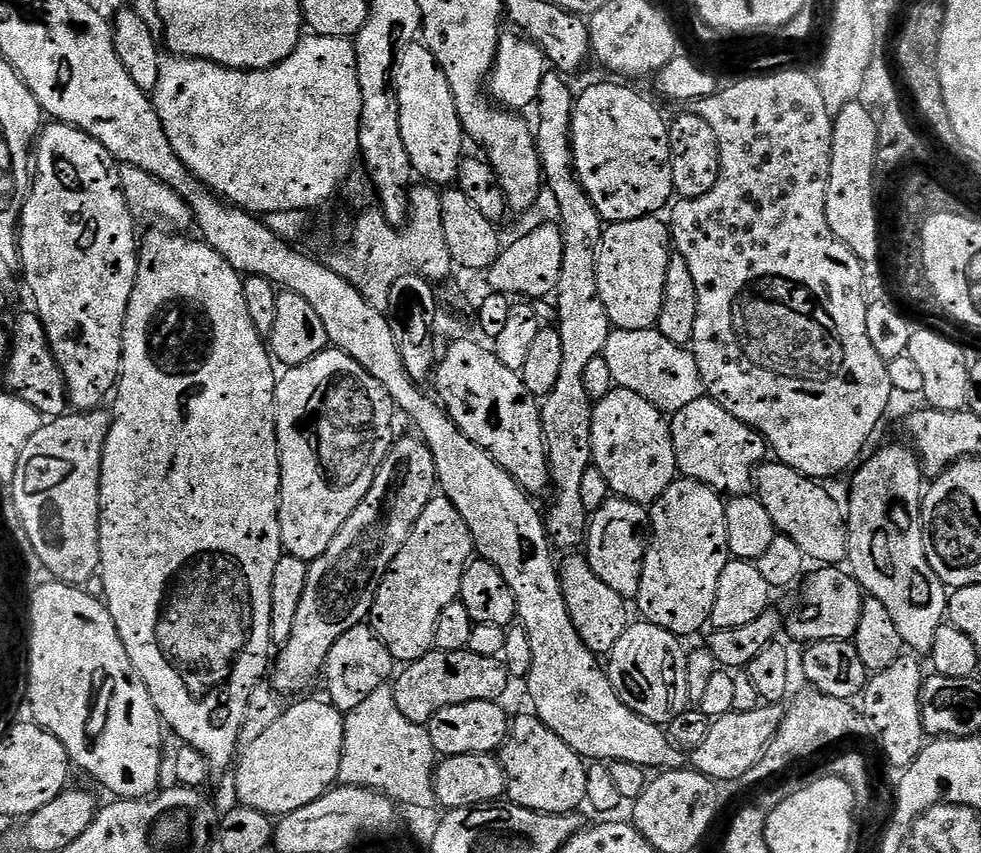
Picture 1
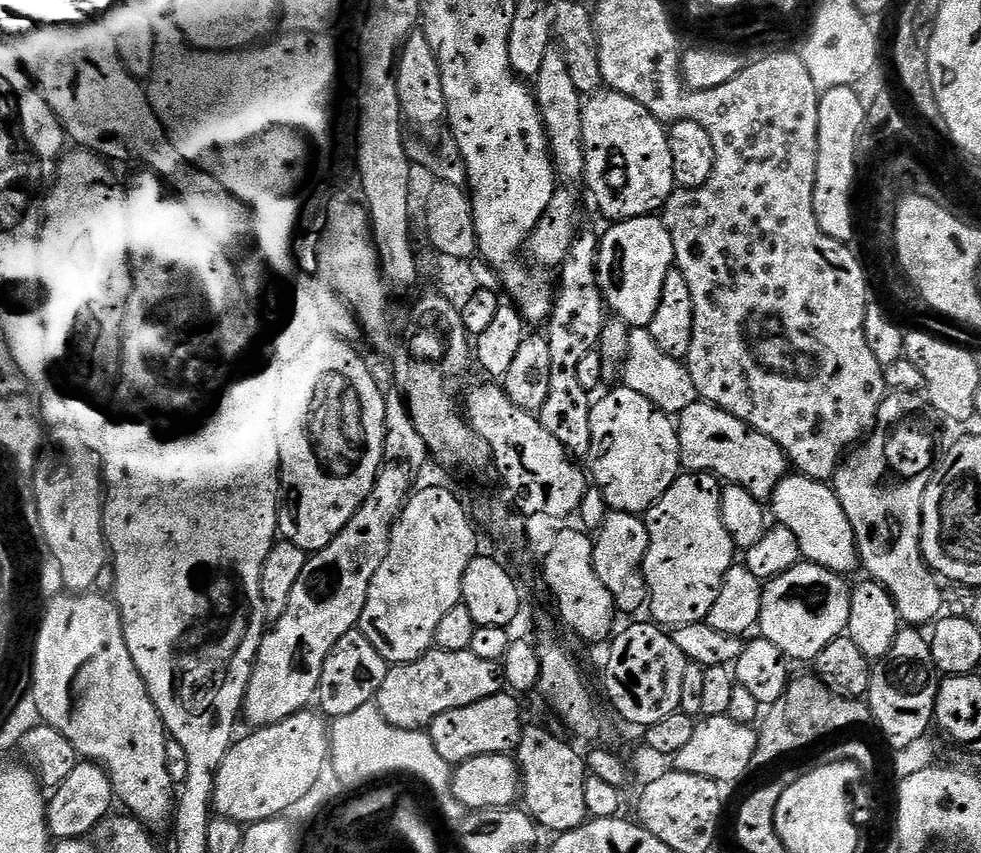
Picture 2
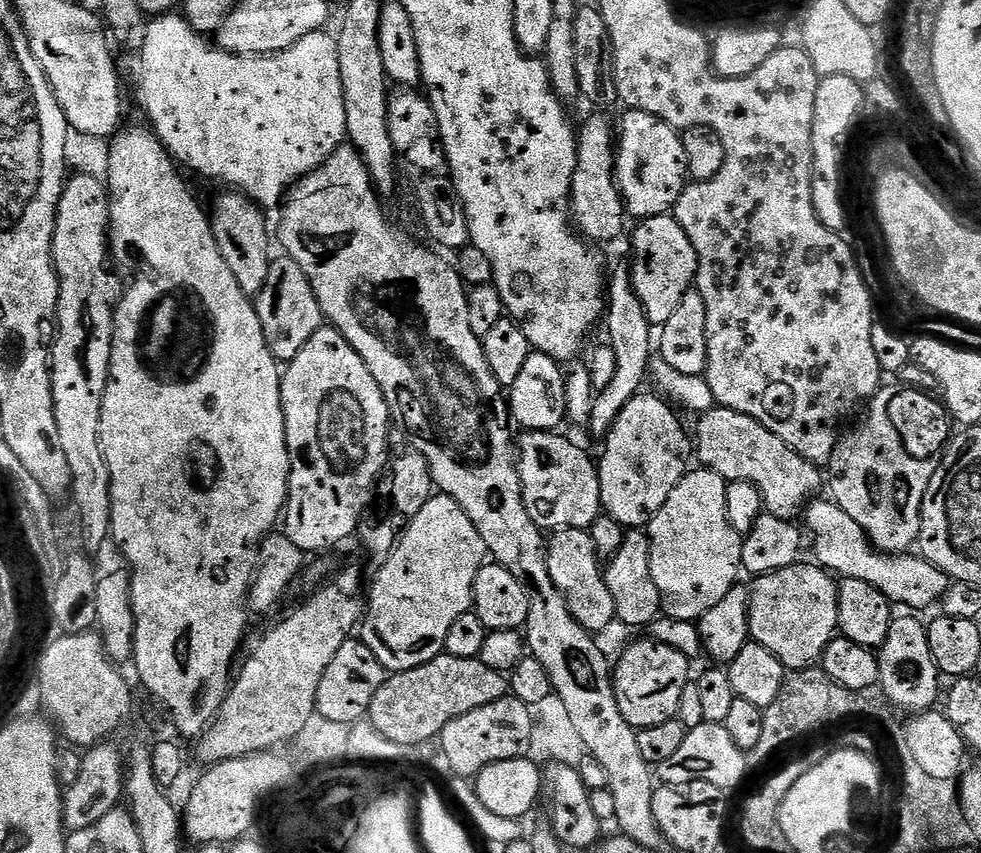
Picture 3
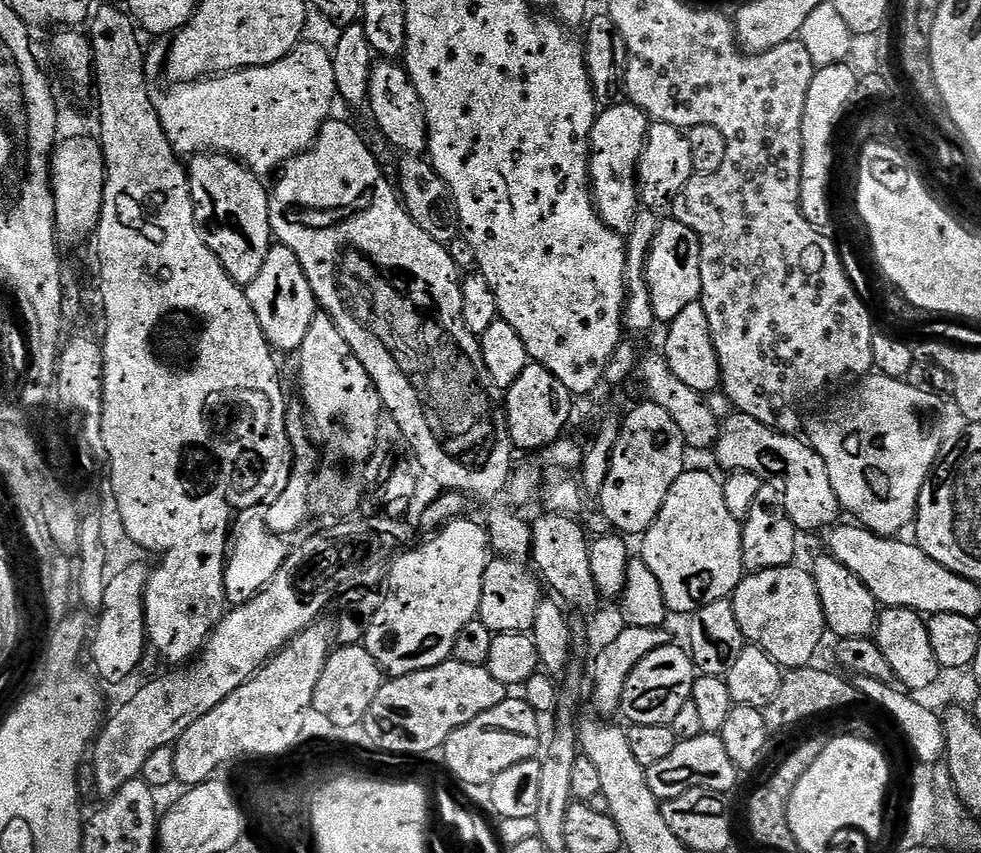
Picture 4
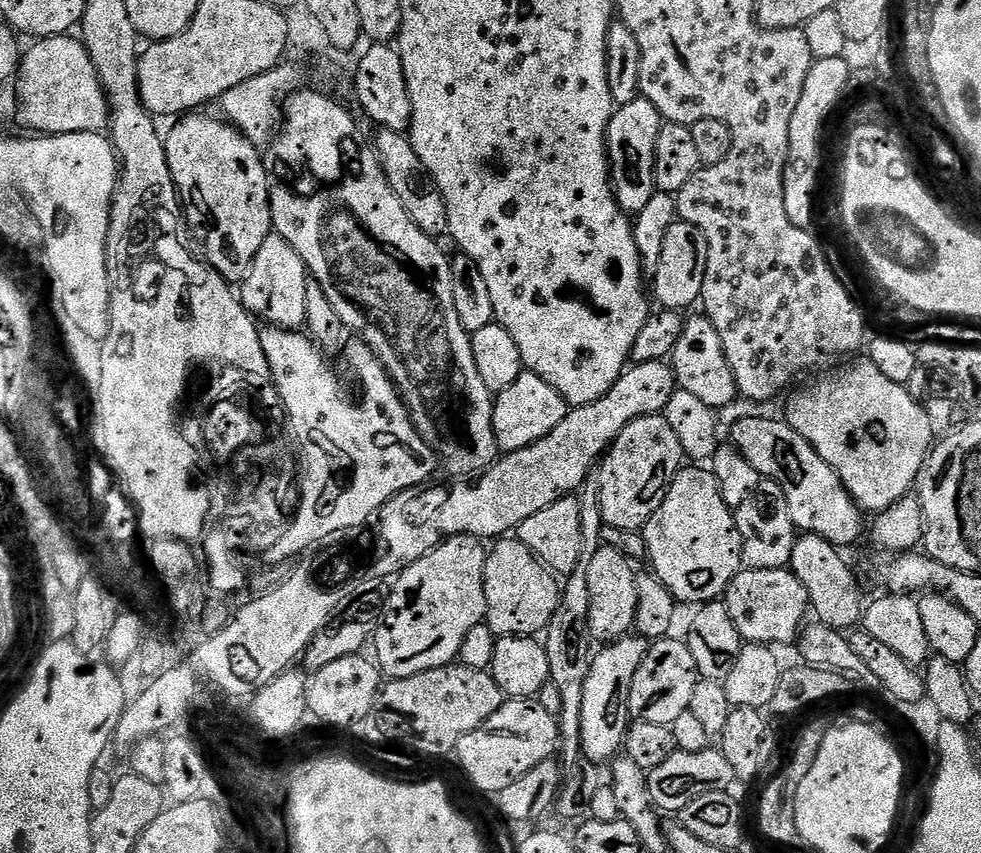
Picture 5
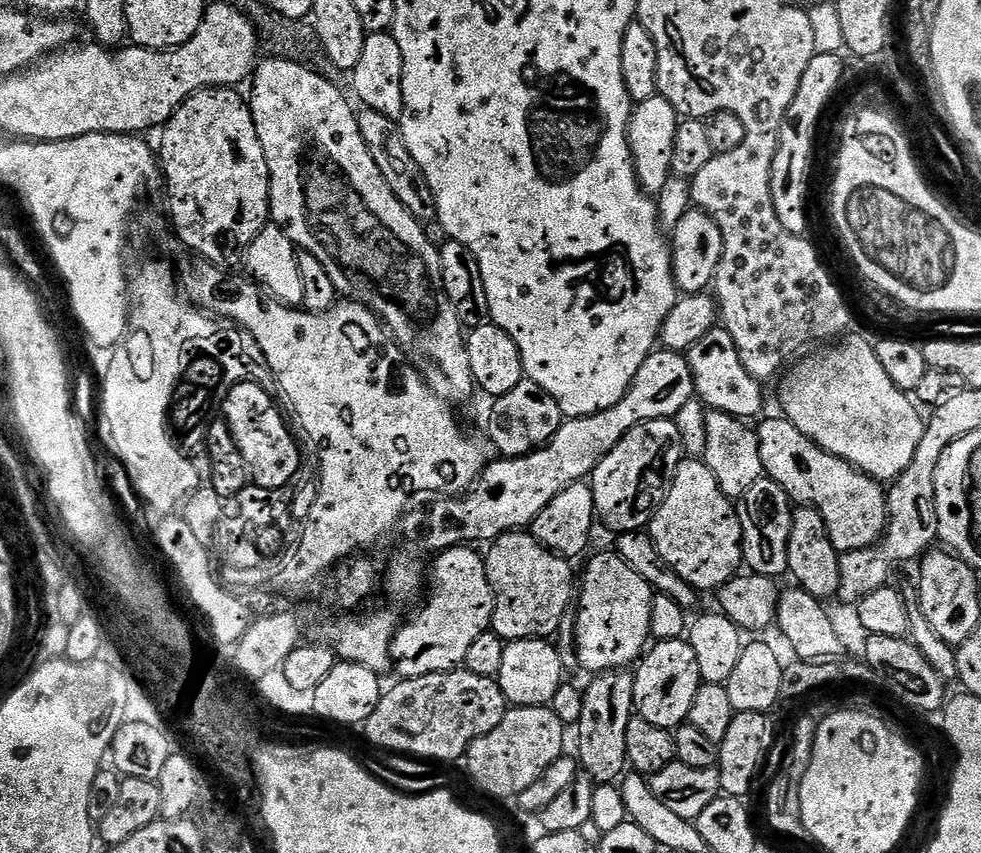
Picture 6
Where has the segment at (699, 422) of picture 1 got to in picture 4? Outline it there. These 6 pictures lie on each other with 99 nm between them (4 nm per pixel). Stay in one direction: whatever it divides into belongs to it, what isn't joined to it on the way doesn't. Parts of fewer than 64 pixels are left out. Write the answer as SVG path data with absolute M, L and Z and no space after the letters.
M733 411L721 423L715 454L717 462L725 468L725 473L749 472L761 482L773 484L784 495L786 514L790 514L790 522L794 522L801 533L816 532L819 528L831 529L841 519L840 499L834 494L834 486L830 486L830 470L812 449L812 445L799 435L778 432L758 422L758 418Z

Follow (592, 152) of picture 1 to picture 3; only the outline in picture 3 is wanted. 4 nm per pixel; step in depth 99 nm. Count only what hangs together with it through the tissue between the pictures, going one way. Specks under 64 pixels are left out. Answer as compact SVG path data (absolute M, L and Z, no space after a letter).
M628 110L620 124L624 133L615 141L616 162L614 175L620 187L620 196L629 217L662 216L675 209L689 179L686 150L681 133L666 122L645 112Z

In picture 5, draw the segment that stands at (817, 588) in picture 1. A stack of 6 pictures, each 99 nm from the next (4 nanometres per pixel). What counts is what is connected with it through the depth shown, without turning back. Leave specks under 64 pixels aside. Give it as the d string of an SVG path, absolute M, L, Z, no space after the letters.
M745 567L730 582L722 602L730 610L734 626L738 626L741 641L749 644L777 646L788 644L791 640L793 643L805 627L804 615L810 612L806 586L802 586L802 582L798 582L796 575L788 568L758 570Z

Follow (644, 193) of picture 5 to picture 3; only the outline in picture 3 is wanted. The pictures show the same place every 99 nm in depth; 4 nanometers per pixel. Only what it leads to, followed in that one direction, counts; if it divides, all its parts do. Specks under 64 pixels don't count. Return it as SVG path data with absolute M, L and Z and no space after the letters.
M592 116L581 127L576 142L576 169L574 170L574 193L570 201L570 220L585 241L616 240L624 232L626 209L616 185L614 165L616 149L612 124L604 116Z

